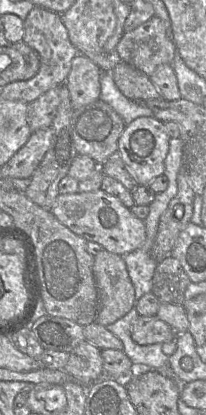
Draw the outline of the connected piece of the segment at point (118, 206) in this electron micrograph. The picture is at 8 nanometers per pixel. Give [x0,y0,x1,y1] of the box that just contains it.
[51,189,146,255]

